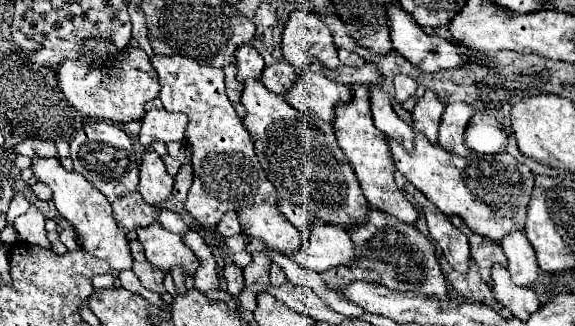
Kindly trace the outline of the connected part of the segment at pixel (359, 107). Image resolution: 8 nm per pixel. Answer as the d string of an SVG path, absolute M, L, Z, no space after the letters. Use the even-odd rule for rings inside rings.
M353 84L351 90L353 90L353 98L335 108L333 128L335 128L337 142L339 142L341 150L345 152L345 156L349 158L349 162L357 174L357 180L361 184L361 190L363 190L365 198L369 200L369 204L381 212L387 212L387 214L407 222L407 224L415 224L419 214L393 180L395 166L393 166L389 146L387 146L387 136L381 134L373 126L373 118L371 118L371 110L369 110L369 86L367 84Z

